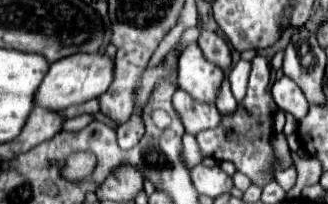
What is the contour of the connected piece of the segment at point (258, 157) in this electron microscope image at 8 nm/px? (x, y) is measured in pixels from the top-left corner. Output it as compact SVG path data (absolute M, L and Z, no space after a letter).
M256 57L252 61L252 73L248 79L248 93L238 109L232 115L222 117L222 125L216 129L206 129L196 135L198 145L206 157L214 157L218 161L232 161L236 169L252 179L254 185L264 187L272 181L268 177L268 169L276 169L274 149L272 149L272 115L274 115L274 99L270 95L270 65L266 57Z

